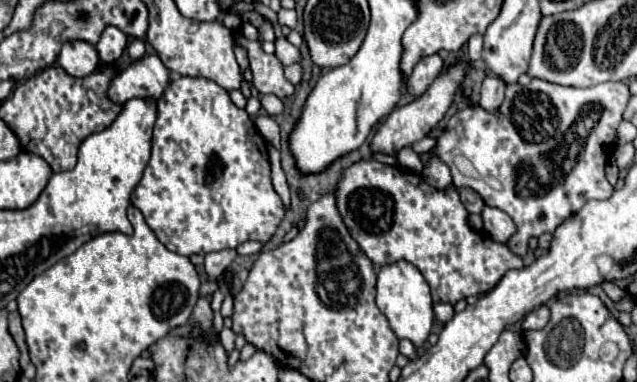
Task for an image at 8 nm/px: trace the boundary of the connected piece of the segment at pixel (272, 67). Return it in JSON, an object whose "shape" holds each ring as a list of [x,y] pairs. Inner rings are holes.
{"shape":[[[236,32],[236,38],[242,46],[248,48],[250,56],[250,70],[254,76],[254,86],[260,94],[274,94],[278,98],[288,98],[294,94],[294,86],[286,80],[284,68],[280,60],[274,54],[264,54],[262,42],[250,42],[242,36],[242,32]]]}

